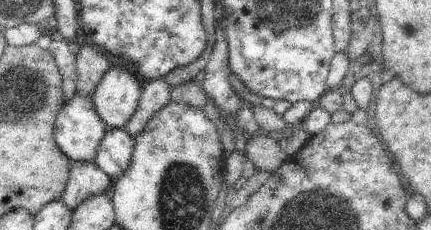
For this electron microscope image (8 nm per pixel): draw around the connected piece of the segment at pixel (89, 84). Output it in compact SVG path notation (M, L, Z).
M82 43L76 53L76 66L78 80L76 91L83 96L92 96L107 70L111 67L112 60L102 53L97 46Z

